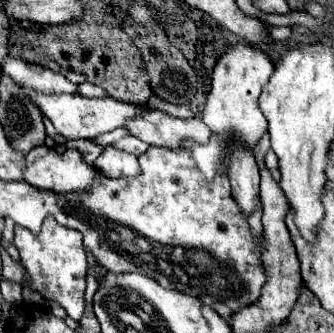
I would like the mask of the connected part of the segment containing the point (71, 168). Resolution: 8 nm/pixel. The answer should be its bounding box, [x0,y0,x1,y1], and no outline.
[23,146,95,192]

